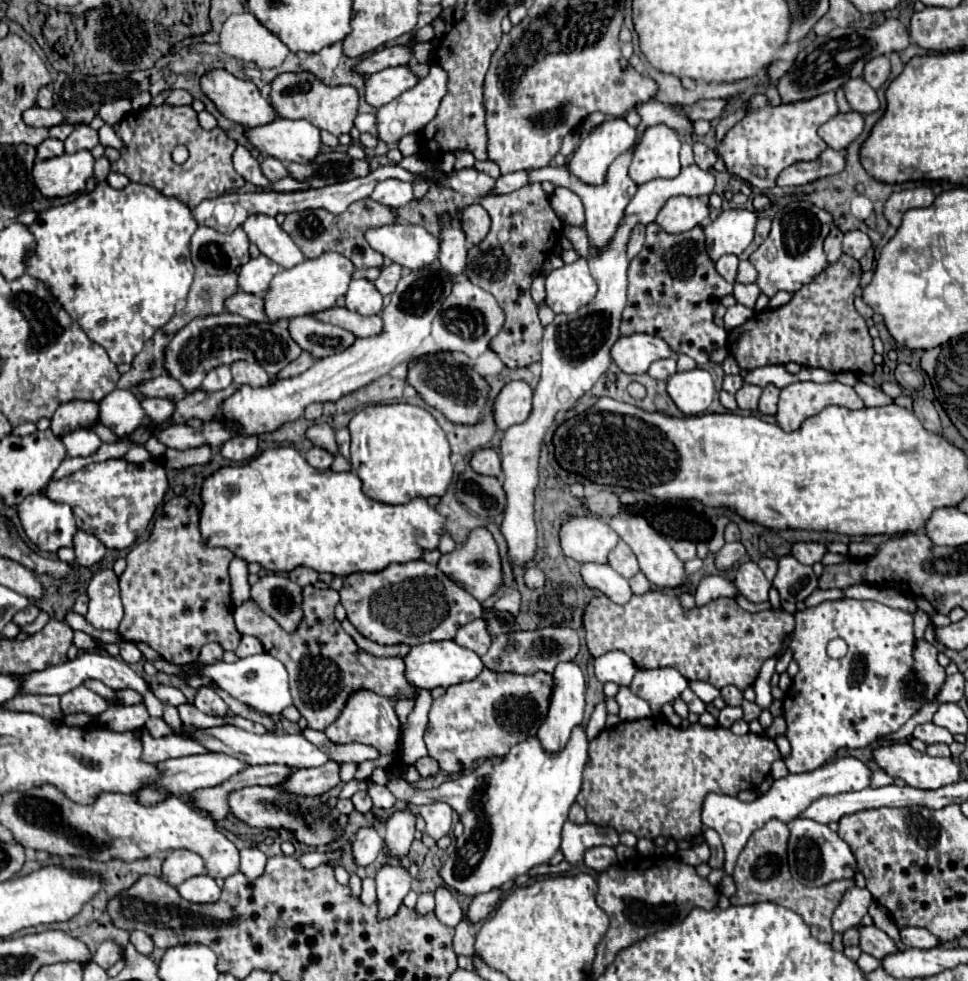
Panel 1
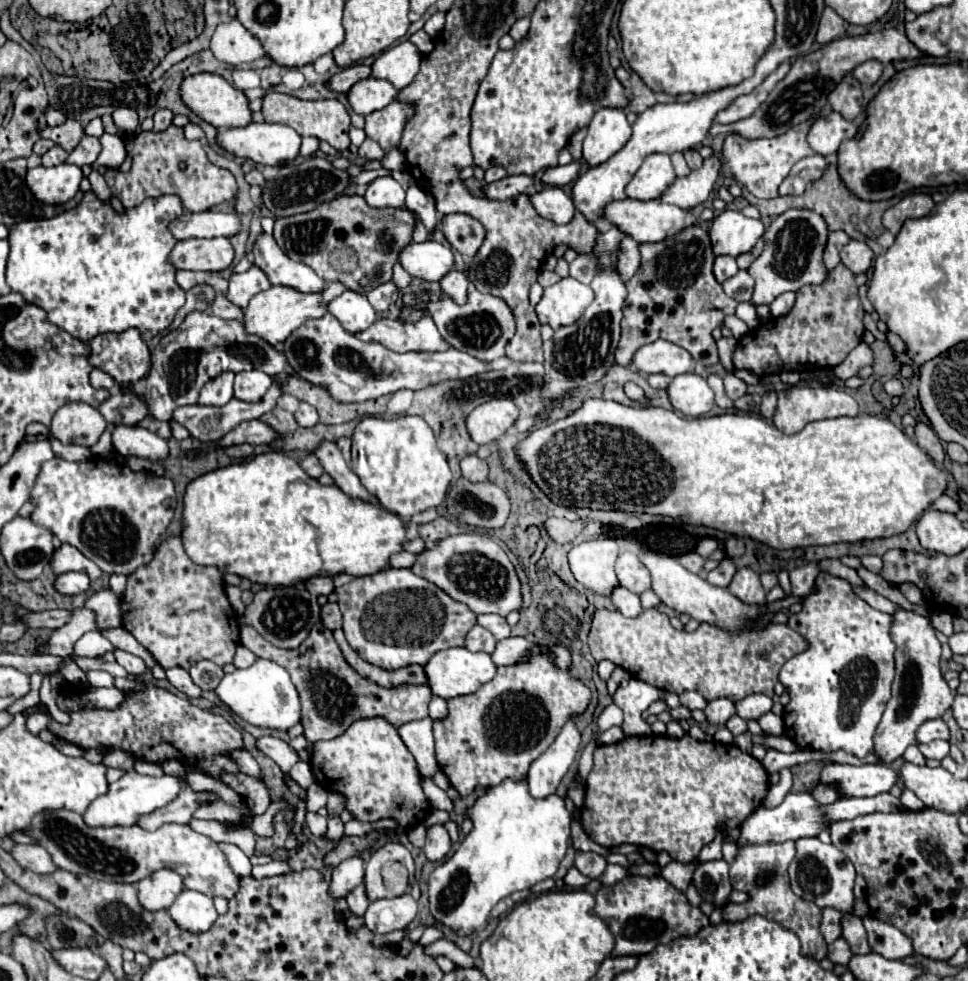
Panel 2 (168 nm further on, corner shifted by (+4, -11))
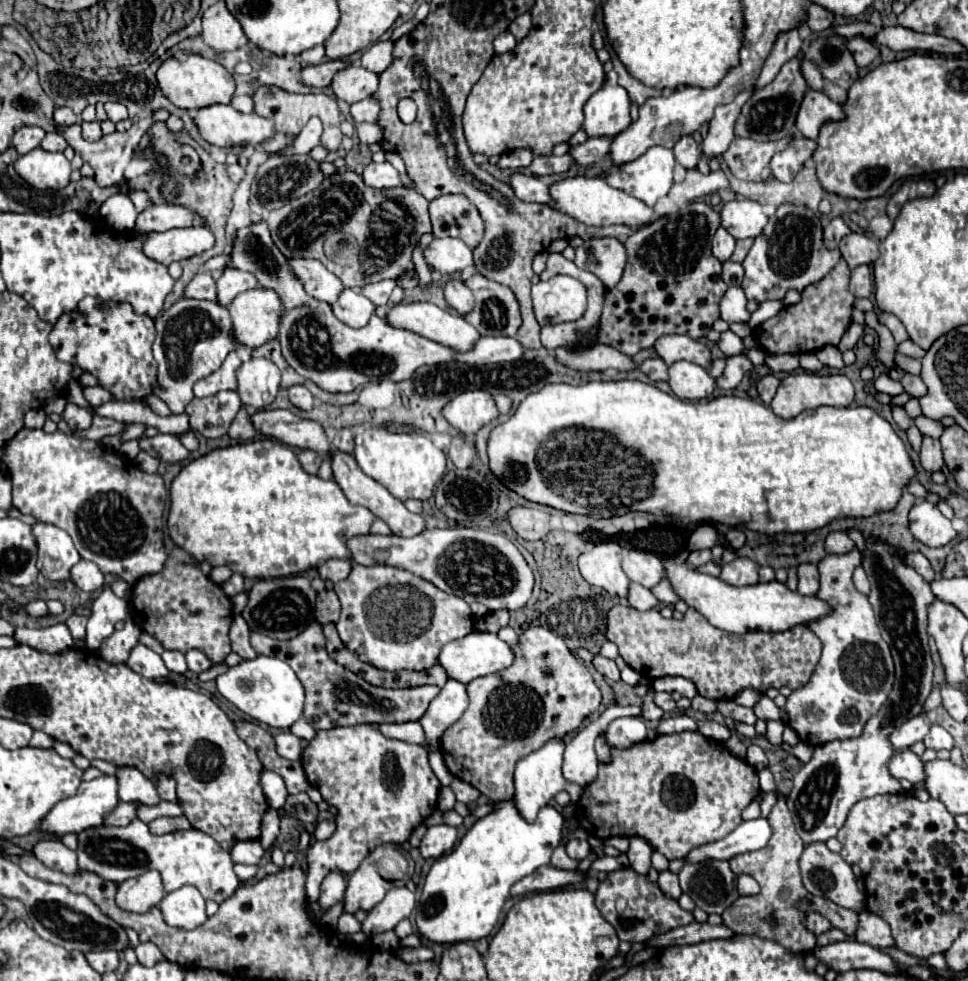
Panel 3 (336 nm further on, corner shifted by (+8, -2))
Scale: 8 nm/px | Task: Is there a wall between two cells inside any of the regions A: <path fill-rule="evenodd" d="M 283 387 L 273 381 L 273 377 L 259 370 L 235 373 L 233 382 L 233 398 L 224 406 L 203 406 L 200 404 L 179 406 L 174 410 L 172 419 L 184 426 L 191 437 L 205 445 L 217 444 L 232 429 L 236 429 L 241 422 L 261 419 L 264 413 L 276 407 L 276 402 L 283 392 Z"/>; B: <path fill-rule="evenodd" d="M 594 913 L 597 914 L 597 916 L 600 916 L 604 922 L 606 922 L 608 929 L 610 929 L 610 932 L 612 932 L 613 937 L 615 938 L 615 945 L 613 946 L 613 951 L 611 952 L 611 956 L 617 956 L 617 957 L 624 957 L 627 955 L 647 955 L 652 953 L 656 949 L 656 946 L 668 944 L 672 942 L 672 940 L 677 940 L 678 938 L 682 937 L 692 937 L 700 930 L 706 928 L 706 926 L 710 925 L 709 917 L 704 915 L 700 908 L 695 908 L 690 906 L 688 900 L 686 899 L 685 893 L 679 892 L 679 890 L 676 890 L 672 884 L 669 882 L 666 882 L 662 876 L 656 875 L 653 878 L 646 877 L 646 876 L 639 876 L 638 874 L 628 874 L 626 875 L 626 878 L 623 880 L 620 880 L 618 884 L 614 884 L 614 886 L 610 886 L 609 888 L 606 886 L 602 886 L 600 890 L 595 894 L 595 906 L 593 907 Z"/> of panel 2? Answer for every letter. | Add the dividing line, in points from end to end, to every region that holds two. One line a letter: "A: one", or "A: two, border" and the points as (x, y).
A: two, border (273, 381), (259, 401), (250, 402), (233, 397)
B: one

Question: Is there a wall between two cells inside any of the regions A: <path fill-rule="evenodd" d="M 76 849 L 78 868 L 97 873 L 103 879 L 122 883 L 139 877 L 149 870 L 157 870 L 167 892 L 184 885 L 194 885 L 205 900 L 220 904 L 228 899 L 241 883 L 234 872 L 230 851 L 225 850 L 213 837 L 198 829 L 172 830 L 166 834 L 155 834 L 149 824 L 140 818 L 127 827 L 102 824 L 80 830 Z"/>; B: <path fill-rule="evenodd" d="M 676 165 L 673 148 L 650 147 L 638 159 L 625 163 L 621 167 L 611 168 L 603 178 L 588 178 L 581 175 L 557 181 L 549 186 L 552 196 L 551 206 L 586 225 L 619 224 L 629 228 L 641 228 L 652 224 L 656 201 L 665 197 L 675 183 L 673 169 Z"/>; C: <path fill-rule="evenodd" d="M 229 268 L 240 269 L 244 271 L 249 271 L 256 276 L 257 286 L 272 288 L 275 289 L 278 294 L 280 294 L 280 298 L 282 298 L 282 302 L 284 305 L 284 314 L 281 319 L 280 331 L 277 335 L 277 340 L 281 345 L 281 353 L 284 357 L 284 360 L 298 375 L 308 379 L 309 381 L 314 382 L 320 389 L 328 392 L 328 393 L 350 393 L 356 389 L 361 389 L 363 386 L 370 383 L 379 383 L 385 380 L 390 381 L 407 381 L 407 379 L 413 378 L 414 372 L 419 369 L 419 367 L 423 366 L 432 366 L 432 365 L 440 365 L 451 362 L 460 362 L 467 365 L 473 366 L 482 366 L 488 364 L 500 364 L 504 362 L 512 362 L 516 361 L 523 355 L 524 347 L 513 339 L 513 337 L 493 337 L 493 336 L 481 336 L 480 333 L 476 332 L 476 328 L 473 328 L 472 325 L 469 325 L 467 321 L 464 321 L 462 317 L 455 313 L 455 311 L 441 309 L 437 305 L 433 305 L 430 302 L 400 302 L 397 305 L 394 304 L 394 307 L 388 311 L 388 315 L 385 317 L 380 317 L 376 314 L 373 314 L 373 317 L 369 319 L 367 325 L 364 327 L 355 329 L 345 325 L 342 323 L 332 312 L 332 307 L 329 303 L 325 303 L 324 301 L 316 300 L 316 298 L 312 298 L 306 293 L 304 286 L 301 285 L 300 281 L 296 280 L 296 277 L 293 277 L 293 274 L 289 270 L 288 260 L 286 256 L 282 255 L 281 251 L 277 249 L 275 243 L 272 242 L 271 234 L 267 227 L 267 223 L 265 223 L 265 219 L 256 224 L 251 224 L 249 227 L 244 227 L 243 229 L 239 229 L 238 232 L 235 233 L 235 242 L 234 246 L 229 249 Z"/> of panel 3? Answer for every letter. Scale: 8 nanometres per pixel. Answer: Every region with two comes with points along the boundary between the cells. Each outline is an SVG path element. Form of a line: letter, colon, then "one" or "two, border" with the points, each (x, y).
A: one
B: two, border (604, 177), (612, 186), (620, 188), (653, 207)
C: two, border (385, 318), (389, 324), (397, 328), (411, 330), (459, 350), (469, 348), (481, 336)

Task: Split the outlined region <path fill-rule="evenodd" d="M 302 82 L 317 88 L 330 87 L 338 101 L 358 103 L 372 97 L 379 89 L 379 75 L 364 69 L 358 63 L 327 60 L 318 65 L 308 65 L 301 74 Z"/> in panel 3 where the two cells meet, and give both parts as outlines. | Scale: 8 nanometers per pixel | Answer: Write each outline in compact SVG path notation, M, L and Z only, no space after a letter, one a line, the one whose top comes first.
M344 59L327 60L318 65L308 65L302 71L301 79L305 85L317 88L329 87L336 73L346 69L349 65L350 63Z
M353 63L336 73L329 87L338 101L358 103L372 97L379 89L379 75Z

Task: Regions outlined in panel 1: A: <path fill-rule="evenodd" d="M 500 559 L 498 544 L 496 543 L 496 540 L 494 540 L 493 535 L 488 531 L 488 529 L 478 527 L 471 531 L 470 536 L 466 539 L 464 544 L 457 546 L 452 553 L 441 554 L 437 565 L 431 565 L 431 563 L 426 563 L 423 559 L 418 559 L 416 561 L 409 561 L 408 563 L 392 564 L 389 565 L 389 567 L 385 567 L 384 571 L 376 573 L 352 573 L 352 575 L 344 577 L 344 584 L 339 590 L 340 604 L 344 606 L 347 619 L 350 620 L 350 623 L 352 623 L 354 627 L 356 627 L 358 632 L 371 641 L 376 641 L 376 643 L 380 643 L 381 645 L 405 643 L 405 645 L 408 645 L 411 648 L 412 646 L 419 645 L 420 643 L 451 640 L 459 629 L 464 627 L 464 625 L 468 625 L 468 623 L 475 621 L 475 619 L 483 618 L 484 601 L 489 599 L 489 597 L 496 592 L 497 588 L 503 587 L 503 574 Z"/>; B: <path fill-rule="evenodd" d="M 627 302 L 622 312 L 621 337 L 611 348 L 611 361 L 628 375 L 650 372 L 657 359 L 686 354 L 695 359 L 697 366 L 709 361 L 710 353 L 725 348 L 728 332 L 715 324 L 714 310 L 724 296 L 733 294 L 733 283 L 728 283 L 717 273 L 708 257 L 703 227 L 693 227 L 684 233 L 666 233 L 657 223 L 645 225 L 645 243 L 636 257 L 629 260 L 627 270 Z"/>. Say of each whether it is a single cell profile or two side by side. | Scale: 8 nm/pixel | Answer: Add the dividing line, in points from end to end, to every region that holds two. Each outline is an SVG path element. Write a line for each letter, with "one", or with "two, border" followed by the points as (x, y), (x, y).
A: two, border (437, 565), (448, 577), (469, 592), (479, 602), (483, 603)
B: two, border (621, 336), (638, 332), (652, 334), (660, 338), (676, 354)

